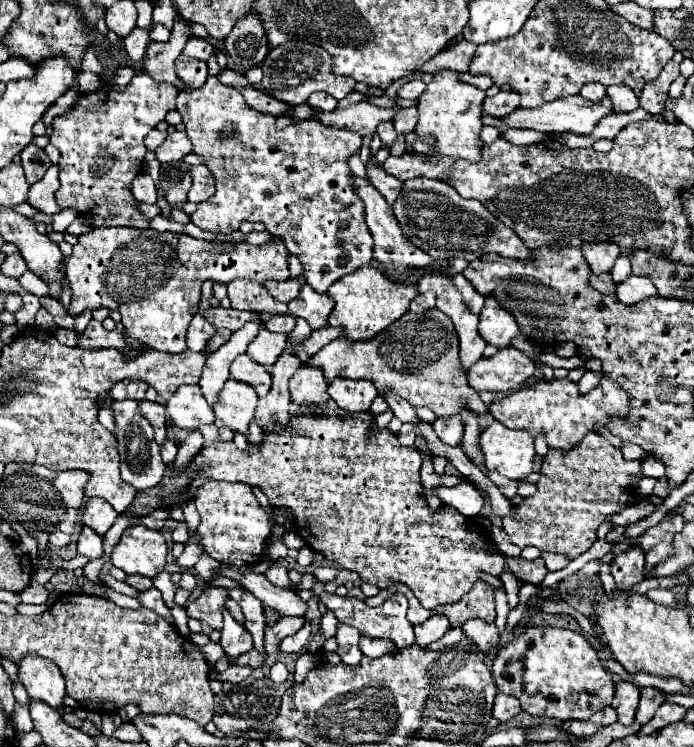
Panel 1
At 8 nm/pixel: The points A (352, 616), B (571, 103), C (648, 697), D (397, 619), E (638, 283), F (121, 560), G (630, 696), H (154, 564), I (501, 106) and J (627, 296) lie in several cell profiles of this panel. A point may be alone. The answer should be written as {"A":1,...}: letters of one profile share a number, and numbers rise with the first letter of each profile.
{"A":1,"B":2,"C":3,"D":1,"E":4,"F":5,"G":6,"H":5,"I":7,"J":4}

